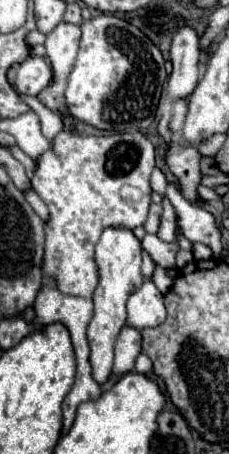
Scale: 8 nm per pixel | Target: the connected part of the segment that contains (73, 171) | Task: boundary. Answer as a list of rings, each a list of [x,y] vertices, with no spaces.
[[[59,132],[53,140],[53,146],[37,158],[35,178],[31,178],[31,186],[41,196],[41,200],[49,208],[49,220],[45,222],[45,254],[43,254],[43,290],[39,292],[33,310],[35,318],[31,320],[31,326],[35,330],[49,326],[49,324],[63,324],[73,342],[75,360],[77,360],[77,372],[75,372],[75,384],[71,392],[63,400],[63,434],[67,434],[67,428],[71,428],[75,420],[75,410],[81,402],[95,400],[101,394],[101,386],[91,376],[91,364],[89,364],[89,344],[85,328],[91,320],[93,312],[93,292],[97,286],[97,268],[93,262],[93,248],[101,236],[101,232],[107,226],[125,226],[129,230],[141,226],[147,218],[147,210],[151,204],[151,186],[149,176],[155,168],[155,146],[143,132],[121,132],[111,136],[79,136],[71,132]]]

